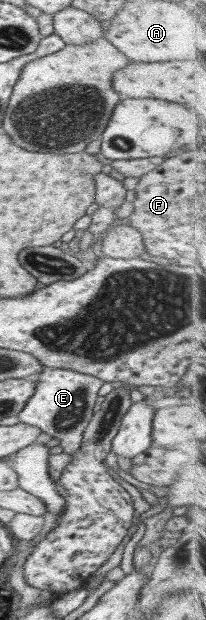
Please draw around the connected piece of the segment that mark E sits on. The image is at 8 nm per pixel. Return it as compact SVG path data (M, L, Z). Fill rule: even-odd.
M54 368L43 370L35 375L35 379L35 393L19 412L20 422L39 428L50 438L56 437L63 453L73 455L80 448L85 428L94 414L93 406L99 397L97 392L104 381L85 373Z

